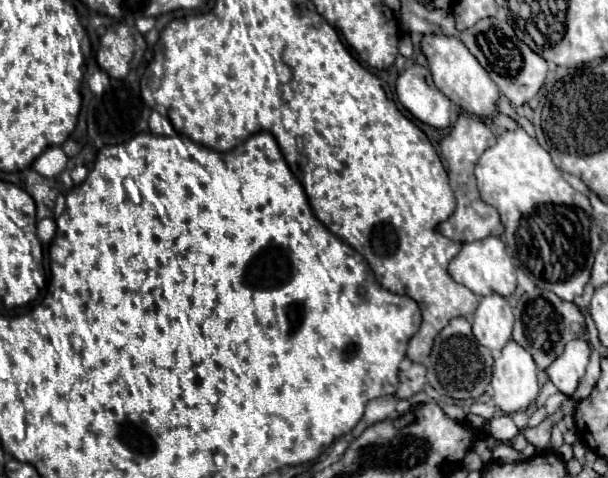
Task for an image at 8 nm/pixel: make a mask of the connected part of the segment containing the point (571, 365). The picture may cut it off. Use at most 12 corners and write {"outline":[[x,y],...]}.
{"outline":[[584,338],[566,344],[546,368],[548,380],[572,396],[590,360]]}

